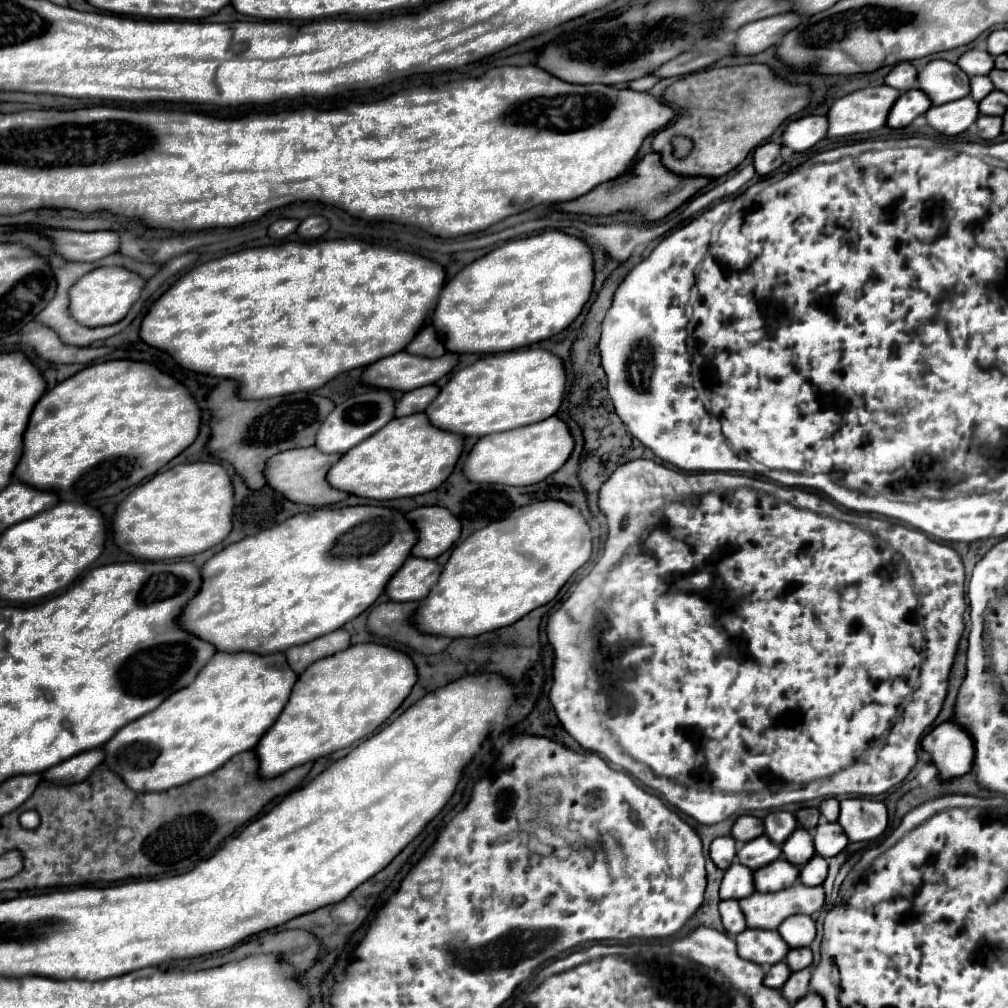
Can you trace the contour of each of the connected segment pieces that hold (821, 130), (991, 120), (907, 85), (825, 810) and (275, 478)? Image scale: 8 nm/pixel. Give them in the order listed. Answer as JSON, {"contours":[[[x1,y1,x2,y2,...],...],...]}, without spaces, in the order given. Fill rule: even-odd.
{"contours":[[[807,115,795,119,783,133,783,145,791,147,793,151,807,151,827,135,827,127,829,123,823,115]],[[979,115,977,119,977,129,979,129,979,137,985,141,995,139,997,135,1001,135,1001,127,1003,121,1001,117,987,117,987,115]],[[899,63,885,77,885,83,889,87,895,87,901,93,905,93,905,91,909,91,909,89,913,89,917,85,917,69,911,63]],[[825,799,825,801,821,803,819,811,821,811,823,819,827,819,827,821,837,821,837,817,839,817,839,801,837,801,837,799]],[[315,445,307,447,307,449,299,447,299,449,289,449,289,451,277,453,267,461,267,471,265,471,267,483,273,489,287,495,287,499,291,499,295,503,307,503,307,505,313,505,313,507,339,503,345,497,349,497,349,493,343,493,343,491,331,487,331,483,327,481,327,473,339,457,341,457,339,453,333,453,333,455,321,453]]]}

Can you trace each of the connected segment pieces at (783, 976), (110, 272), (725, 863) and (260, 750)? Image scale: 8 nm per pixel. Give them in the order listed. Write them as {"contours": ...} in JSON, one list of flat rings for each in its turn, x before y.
{"contours":[[[781,961,781,963,775,963,775,965,769,969,769,973,765,975,765,981,763,981,763,983,765,983,767,987,781,989,783,983,785,983,789,977,791,977,791,969,787,967,785,961]],[[99,267,83,275,83,279,79,279,71,287,69,313,85,327,101,327,101,325,117,323,129,313,133,303,139,301,145,285,147,285,147,279,143,279,141,275,135,275,133,271,127,271,125,267]],[[717,837,713,843,711,843,711,849,709,849,709,855,713,859,713,863,719,867,719,869,727,869,733,859,735,859,735,839,733,837]],[[357,643,339,655,319,659,299,675,289,703,255,747,261,777,281,775,367,737,405,701,415,683,413,659,387,645]]]}

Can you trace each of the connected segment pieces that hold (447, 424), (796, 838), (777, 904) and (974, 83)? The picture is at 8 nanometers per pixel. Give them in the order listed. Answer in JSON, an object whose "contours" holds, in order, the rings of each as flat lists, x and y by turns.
{"contours":[[[543,347,493,353,455,371,425,413,435,427,467,437,485,437,491,433,533,425,555,415,563,403,565,385,567,371,563,361]],[[797,829,783,843,783,857,793,865,805,865,815,855,811,833,807,829]],[[793,883,791,887,775,893,753,893,739,901,747,927,753,929,777,929,789,915,805,913,811,915,819,911,825,903,823,885,807,887,803,883]],[[971,77,971,97,973,97,973,101,981,101,981,99,985,99,991,91,993,91,995,87,993,87,993,83,991,83,991,79,989,77]]]}

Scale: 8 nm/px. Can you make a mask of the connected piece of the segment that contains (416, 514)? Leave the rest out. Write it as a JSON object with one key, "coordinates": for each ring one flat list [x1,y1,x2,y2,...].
{"coordinates":[[419,507,409,511,407,517,419,531,419,543,411,551,417,557,437,559,461,535,459,519,445,507]]}

